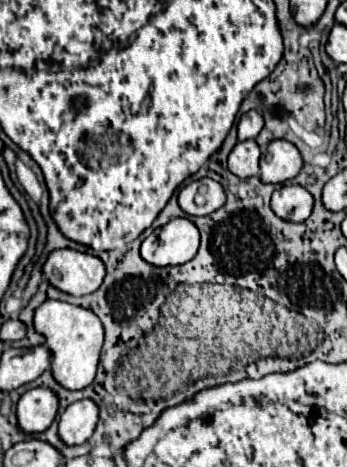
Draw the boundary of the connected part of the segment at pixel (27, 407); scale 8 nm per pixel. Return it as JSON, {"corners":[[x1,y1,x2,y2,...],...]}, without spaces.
{"corners":[[35,387,17,403,17,425,21,433,43,433,57,415,57,397,47,387]]}

